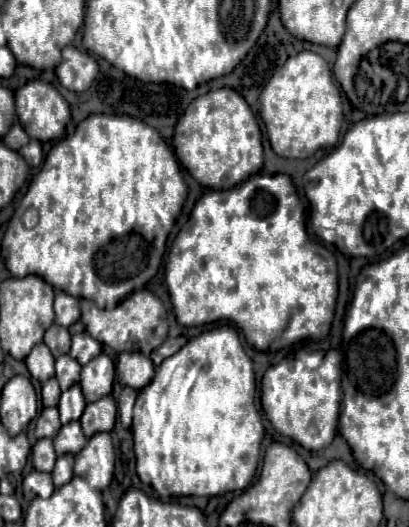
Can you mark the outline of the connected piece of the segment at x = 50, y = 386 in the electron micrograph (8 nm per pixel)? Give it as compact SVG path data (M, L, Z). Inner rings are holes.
M50 378L42 384L42 404L44 406L58 406L60 400L60 386L56 378Z

